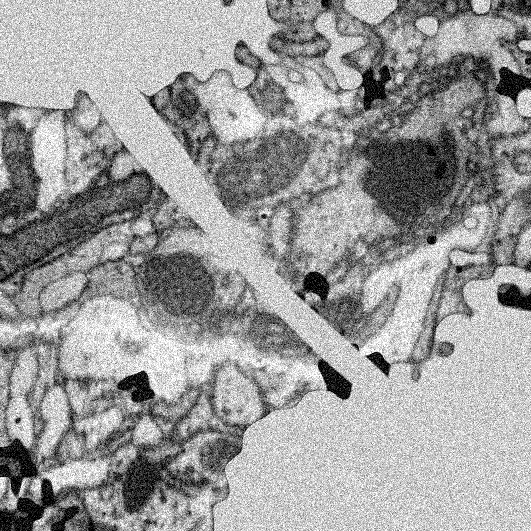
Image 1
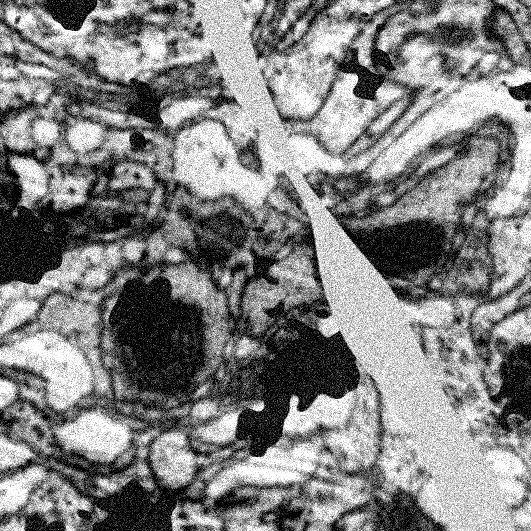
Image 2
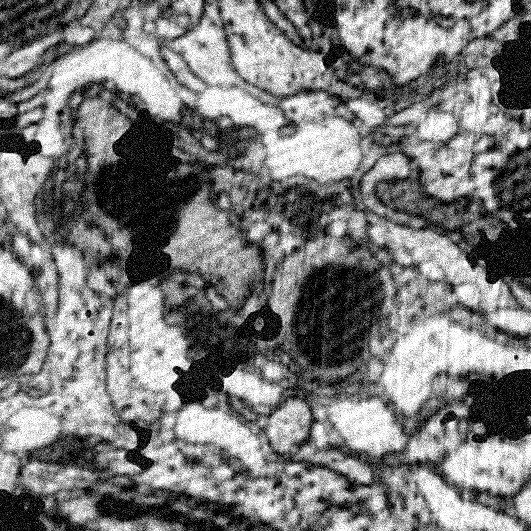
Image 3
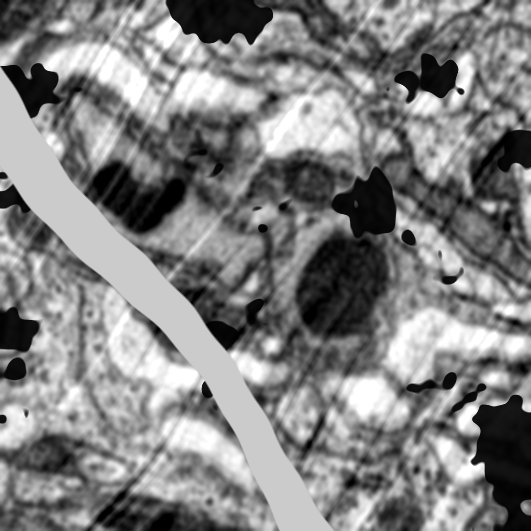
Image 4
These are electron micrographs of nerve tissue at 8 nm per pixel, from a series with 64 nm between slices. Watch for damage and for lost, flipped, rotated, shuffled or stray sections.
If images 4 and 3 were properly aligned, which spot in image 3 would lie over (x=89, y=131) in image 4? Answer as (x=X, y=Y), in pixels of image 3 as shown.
(x=96, y=134)

